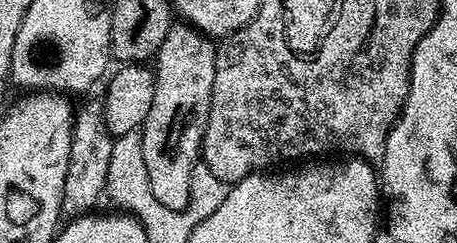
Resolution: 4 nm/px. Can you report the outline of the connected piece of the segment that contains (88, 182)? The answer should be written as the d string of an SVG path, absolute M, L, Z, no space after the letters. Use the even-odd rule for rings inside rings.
M100 101L89 102L76 111L73 120L73 139L71 156L67 160L67 180L63 180L63 200L61 212L66 219L72 220L88 214L105 194L107 168L111 164L111 148L115 141L105 123L105 107Z

